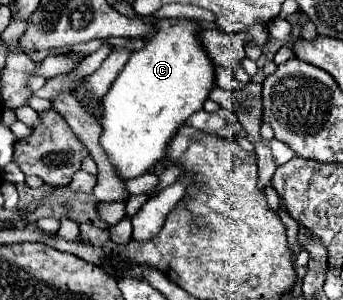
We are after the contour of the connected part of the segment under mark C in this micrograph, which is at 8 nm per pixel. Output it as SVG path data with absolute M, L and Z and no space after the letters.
M163 20L155 26L155 34L151 40L145 42L145 48L133 52L117 80L113 82L111 90L105 94L101 108L103 114L99 118L101 136L99 146L103 148L105 156L113 164L113 172L121 180L137 178L149 172L157 162L163 162L167 156L167 148L173 136L179 132L181 124L199 110L203 110L203 102L209 96L209 90L215 86L215 68L197 40L197 28L185 20Z

